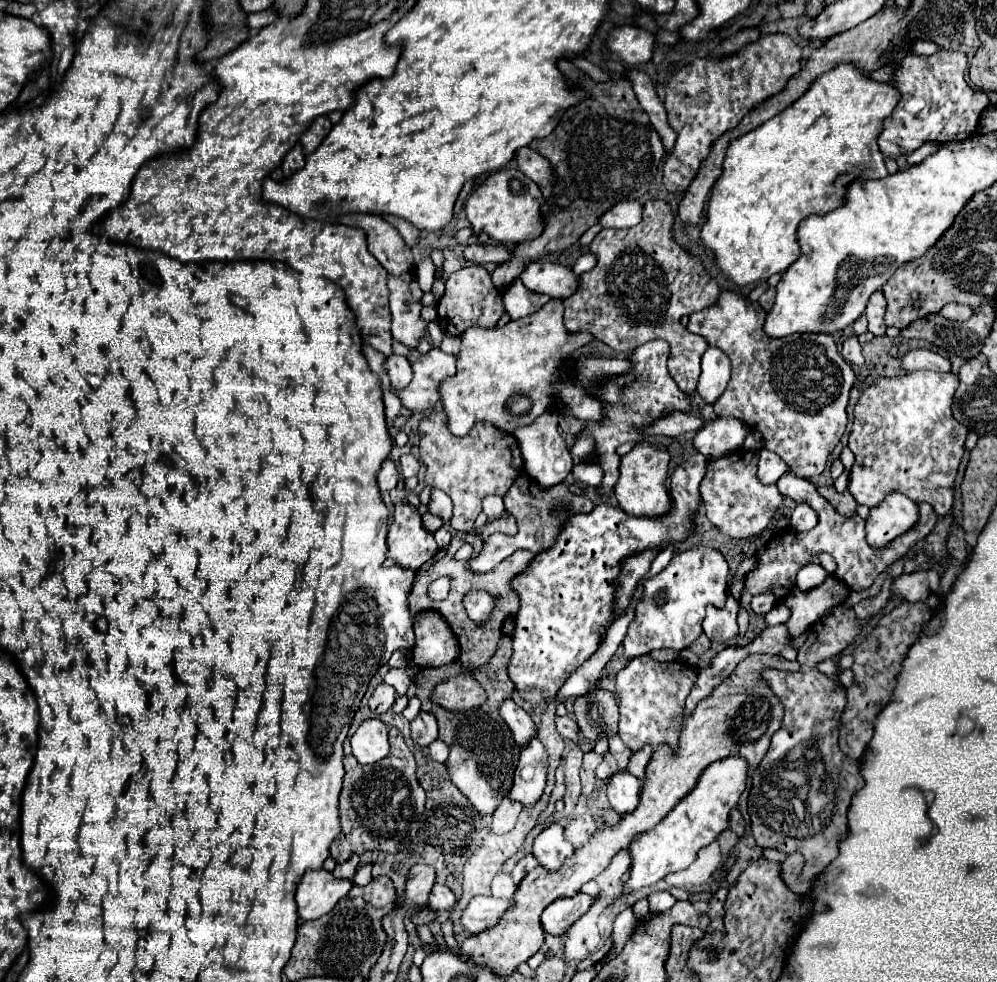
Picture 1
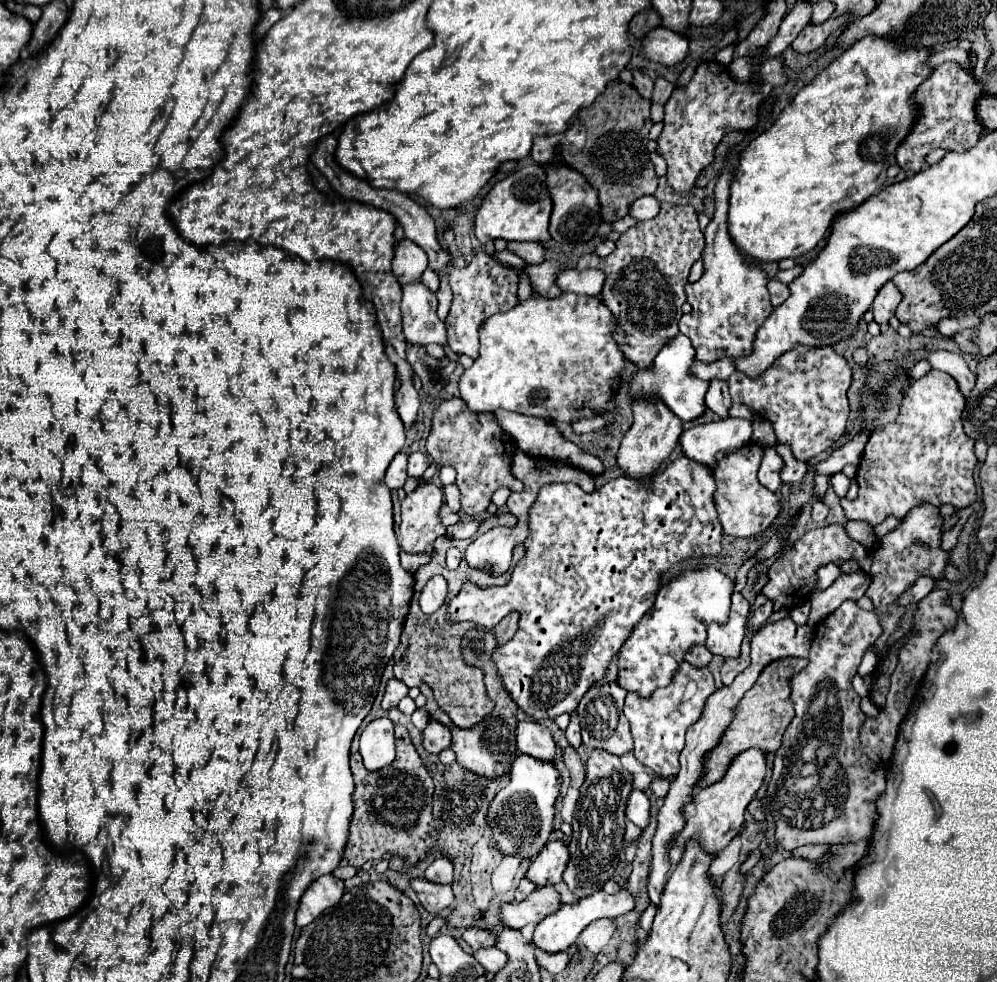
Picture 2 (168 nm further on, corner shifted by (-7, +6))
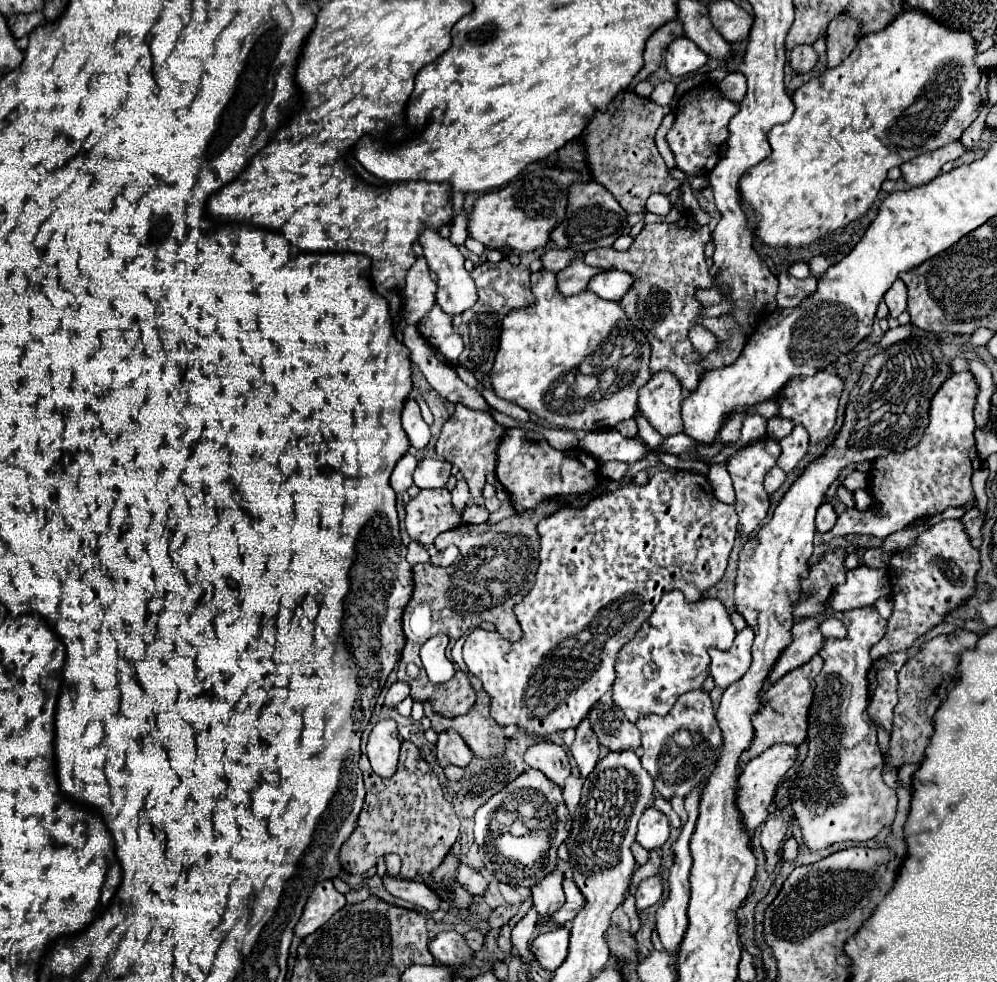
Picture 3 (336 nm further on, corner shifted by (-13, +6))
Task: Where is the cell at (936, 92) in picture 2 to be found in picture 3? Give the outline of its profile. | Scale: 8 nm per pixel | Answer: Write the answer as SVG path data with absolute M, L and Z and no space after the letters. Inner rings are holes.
M955 140L951 146L943 146L935 152L921 154L921 156L917 156L901 166L903 180L909 186L923 186L941 174L941 166L945 162L957 160L963 152L965 152L965 148Z

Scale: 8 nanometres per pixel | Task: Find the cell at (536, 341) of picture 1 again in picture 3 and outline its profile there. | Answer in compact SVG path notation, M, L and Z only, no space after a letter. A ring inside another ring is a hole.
M545 268L531 274L531 290L535 294L535 304L531 308L511 310L503 320L499 352L495 356L493 372L489 374L495 394L525 408L531 416L537 416L549 426L561 430L597 432L615 428L619 422L633 418L639 412L637 392L651 380L651 348L645 334L639 328L633 330L619 302L601 300L589 290L577 296L563 296L557 290L557 274ZM583 360L585 376L579 372ZM595 380L597 384L593 386Z

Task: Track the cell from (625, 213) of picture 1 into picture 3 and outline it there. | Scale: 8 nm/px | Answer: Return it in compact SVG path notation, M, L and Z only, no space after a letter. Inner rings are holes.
M653 194L647 200L647 212L665 216L665 214L669 214L669 210L671 210L671 202L669 202L669 198L665 194Z

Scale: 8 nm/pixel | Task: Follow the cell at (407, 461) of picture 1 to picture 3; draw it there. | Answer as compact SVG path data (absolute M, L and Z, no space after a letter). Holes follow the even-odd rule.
M423 458L413 474L413 484L423 488L447 488L451 476L451 464L445 460Z

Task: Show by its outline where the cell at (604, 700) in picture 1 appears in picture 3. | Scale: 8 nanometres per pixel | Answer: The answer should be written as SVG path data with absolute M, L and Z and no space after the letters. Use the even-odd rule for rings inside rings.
M607 692L589 712L593 732L597 734L601 746L611 752L637 750L641 746L641 734L635 724L625 720L623 712L613 704L611 692Z

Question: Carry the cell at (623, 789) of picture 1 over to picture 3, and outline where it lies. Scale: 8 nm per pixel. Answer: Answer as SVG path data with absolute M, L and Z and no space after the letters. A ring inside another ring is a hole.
M647 808L639 820L637 842L645 850L655 850L667 842L669 832L671 832L671 826L669 826L667 816L655 808Z

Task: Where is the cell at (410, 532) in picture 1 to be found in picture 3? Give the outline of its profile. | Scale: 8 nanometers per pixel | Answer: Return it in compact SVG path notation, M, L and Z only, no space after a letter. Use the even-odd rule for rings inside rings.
M421 490L415 498L405 504L407 534L421 542L429 554L437 552L433 546L435 536L461 524L461 514L451 508L449 490Z

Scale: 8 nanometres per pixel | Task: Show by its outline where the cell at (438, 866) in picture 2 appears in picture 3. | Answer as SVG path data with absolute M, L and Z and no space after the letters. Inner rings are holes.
M461 864L459 866L461 870L457 872L457 880L469 890L469 892L473 892L475 896L483 896L485 894L485 890L487 890L487 876L483 876L481 872L477 872L477 870L473 870L473 868L469 868L469 866L465 866L465 864Z

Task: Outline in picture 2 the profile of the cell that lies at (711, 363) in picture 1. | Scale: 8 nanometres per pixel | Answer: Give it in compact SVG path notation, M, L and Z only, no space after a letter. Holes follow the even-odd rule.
M715 378L709 382L709 390L705 394L705 404L721 418L727 418L727 410L731 406L731 396L729 396L729 386L725 380Z

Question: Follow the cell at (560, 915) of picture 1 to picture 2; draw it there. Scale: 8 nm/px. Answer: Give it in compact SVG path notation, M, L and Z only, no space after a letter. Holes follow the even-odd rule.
M619 890L613 896L605 894L605 892L595 892L593 896L585 896L583 900L577 900L573 904L561 904L561 908L557 912L553 912L545 920L541 920L539 926L535 928L533 942L537 944L537 948L547 950L547 952L563 952L577 940L577 936L589 922L599 920L599 918L617 918L621 914L627 914L633 908L635 908L633 896L627 890Z

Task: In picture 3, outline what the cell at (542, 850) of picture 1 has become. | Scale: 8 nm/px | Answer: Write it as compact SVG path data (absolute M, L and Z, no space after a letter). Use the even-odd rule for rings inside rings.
M553 872L531 890L533 892L533 908L539 916L549 916L549 912L557 912L557 908L561 908L561 904L565 902L561 882L563 882L561 874Z

